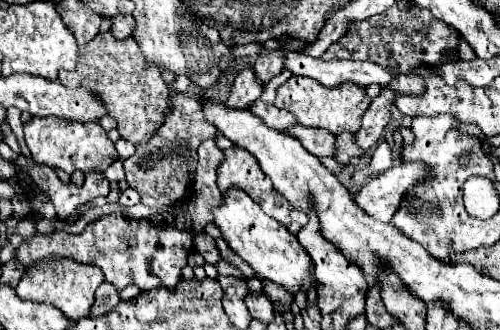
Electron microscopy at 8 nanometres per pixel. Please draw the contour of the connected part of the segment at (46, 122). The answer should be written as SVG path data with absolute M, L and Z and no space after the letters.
M32 118L28 124L24 124L24 134L34 162L60 168L66 174L76 170L82 170L84 174L104 172L114 160L118 160L114 144L106 138L106 130L96 122L82 126L78 122L62 122L62 118Z

